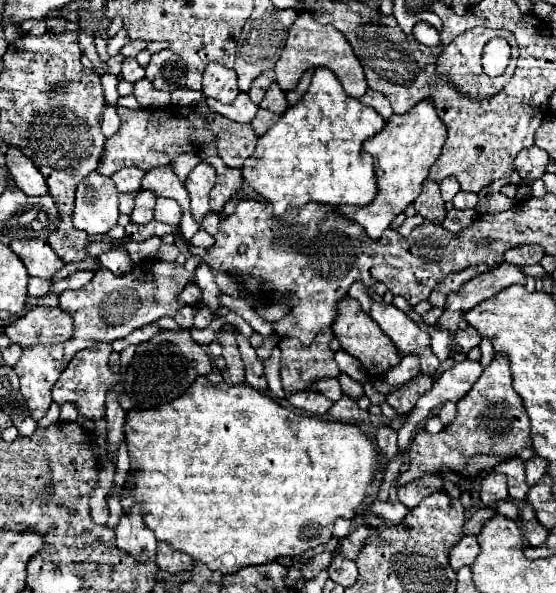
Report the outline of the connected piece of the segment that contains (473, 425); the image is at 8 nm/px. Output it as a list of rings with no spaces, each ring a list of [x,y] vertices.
[[[496,353],[468,395],[458,401],[456,419],[438,435],[428,435],[426,429],[416,433],[410,447],[410,469],[400,473],[396,489],[428,473],[440,473],[444,467],[462,477],[478,477],[484,471],[492,471],[498,463],[516,457],[522,449],[532,449],[528,415],[512,387],[508,357]]]

